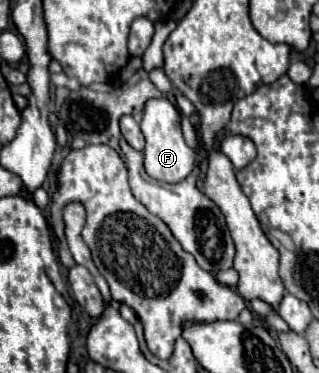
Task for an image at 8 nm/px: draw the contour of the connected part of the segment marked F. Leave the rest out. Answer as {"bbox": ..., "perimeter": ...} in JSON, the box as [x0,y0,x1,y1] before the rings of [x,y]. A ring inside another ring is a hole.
{"bbox":[142,98,196,184],"perimeter":[[[154,98],[146,102],[144,108],[144,118],[142,118],[142,134],[146,138],[146,150],[144,150],[144,170],[148,176],[160,180],[160,182],[168,182],[168,184],[176,184],[182,182],[184,178],[188,178],[194,170],[194,162],[196,162],[196,154],[194,150],[186,144],[184,136],[182,136],[182,126],[180,126],[180,112],[176,110],[176,106],[166,100],[166,98]]]}

